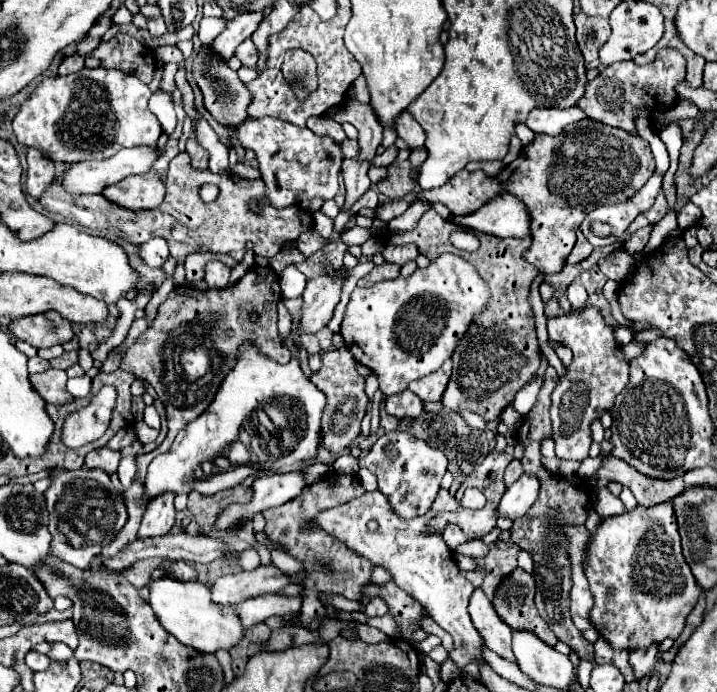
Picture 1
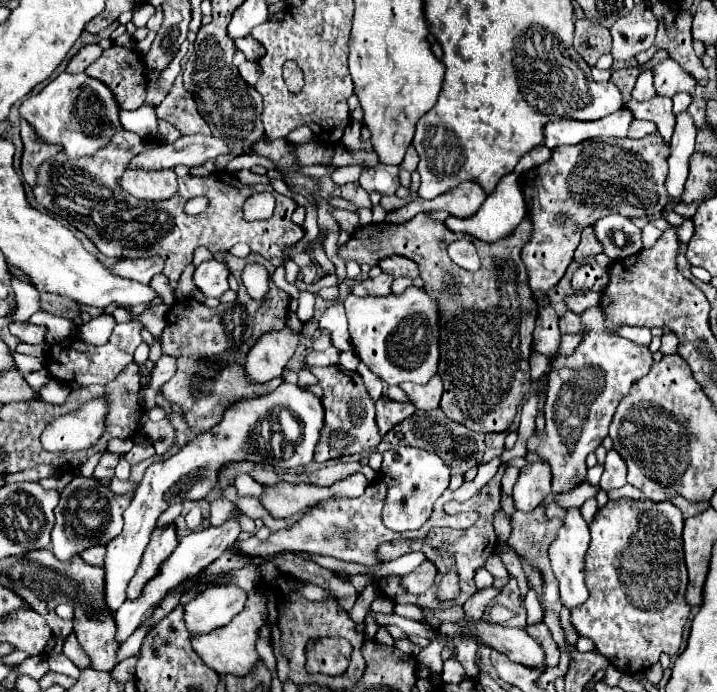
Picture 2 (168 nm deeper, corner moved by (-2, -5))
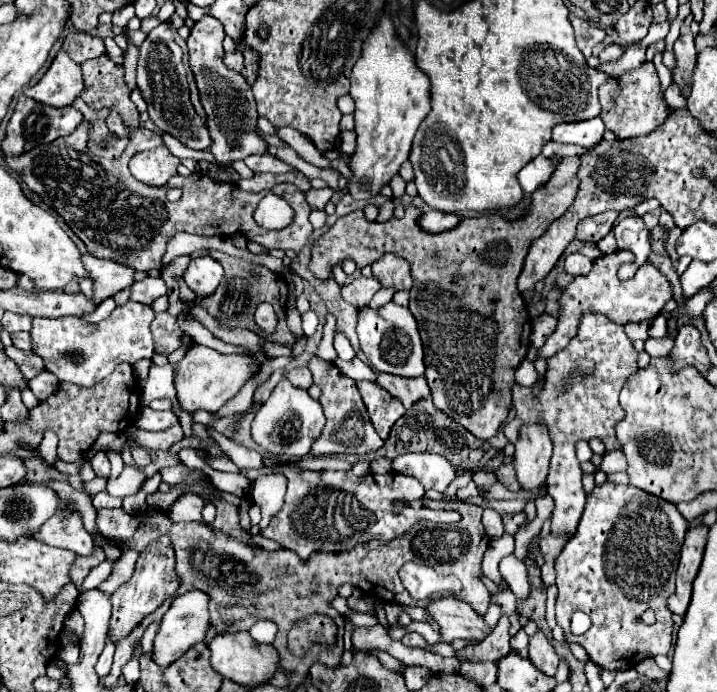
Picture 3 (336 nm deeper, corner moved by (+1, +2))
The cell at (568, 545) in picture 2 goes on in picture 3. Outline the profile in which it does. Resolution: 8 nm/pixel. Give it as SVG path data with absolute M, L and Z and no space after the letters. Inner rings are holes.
M584 315L578 335L568 343L566 349L546 359L546 381L540 395L534 395L528 387L512 387L512 403L516 407L516 417L504 427L504 435L510 443L516 443L520 437L522 425L546 425L550 439L554 443L554 455L548 475L548 493L556 501L552 513L552 535L576 533L580 523L586 493L582 489L582 469L576 459L576 443L582 439L598 437L605 445L605 451L620 449L620 443L614 435L614 425L622 419L622 409L618 405L620 389L624 387L628 375L636 373L636 349L626 337L624 329L604 315Z

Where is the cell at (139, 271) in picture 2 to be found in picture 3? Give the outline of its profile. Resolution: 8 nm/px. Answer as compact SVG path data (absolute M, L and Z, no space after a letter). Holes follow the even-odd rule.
M84 253L84 267L88 269L88 275L96 281L94 283L96 303L102 303L106 297L128 287L134 281L134 273L136 273L136 269L128 265L120 265L108 259L98 259L90 253Z

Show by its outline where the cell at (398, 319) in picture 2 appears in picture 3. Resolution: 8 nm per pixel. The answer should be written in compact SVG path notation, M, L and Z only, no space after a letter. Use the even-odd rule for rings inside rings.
M386 303L380 309L368 305L358 309L358 337L360 349L376 371L400 375L400 377L422 377L424 375L424 347L418 333L418 323L408 307Z

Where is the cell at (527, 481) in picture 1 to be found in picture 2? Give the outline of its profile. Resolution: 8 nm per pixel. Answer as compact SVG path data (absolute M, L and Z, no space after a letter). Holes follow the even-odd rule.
M533 462L521 468L519 480L513 488L515 508L531 512L551 492L551 468L547 462Z

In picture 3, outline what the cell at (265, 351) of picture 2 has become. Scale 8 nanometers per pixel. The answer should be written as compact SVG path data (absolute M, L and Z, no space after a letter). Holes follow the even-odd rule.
M194 343L186 357L174 365L174 385L178 391L180 405L192 413L196 409L206 409L210 413L216 413L226 401L230 401L242 385L256 375L260 369L260 363L248 355L248 353L234 353L234 355L222 355L210 347L204 347L200 343Z

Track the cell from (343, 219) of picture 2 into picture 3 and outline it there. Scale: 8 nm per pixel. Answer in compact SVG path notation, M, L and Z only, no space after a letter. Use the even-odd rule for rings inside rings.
M325 187L322 189L310 189L306 193L306 201L312 210L324 210L326 204L329 202L329 197L332 197L334 191Z

